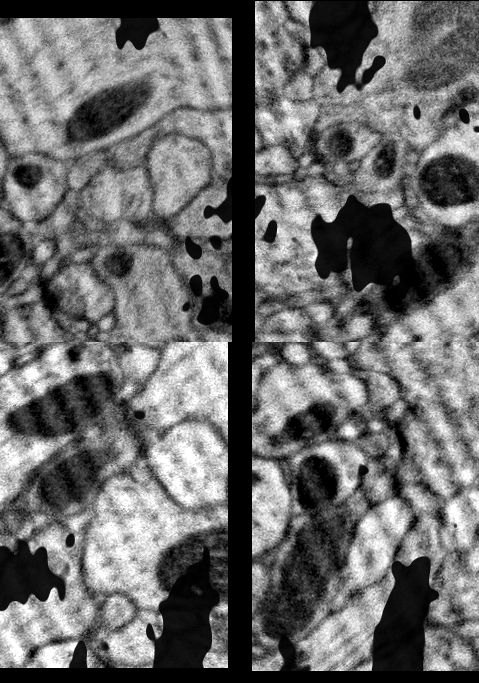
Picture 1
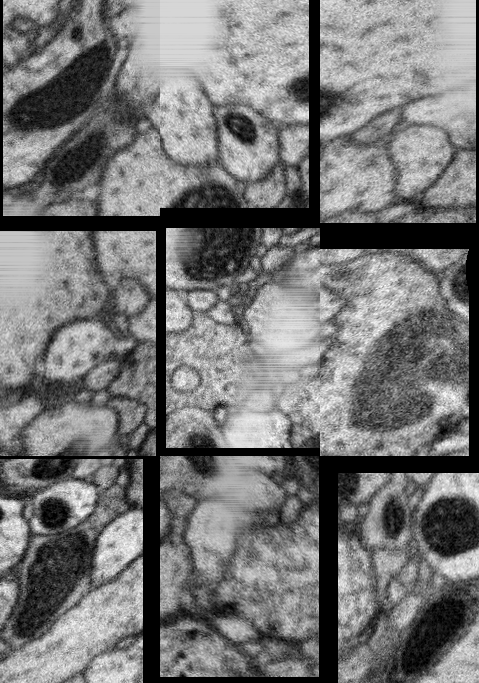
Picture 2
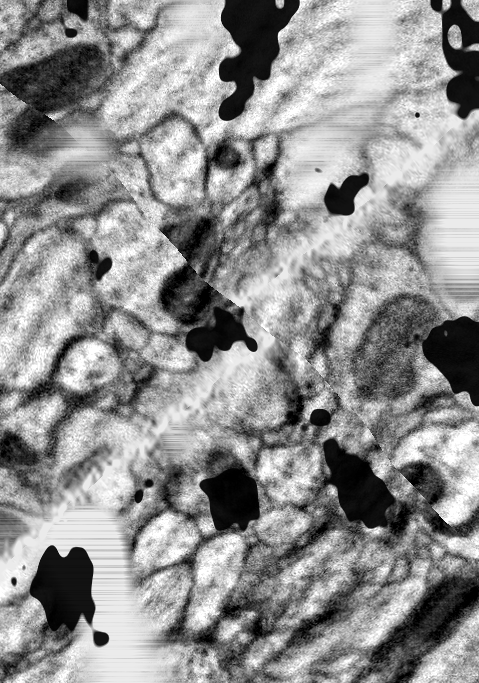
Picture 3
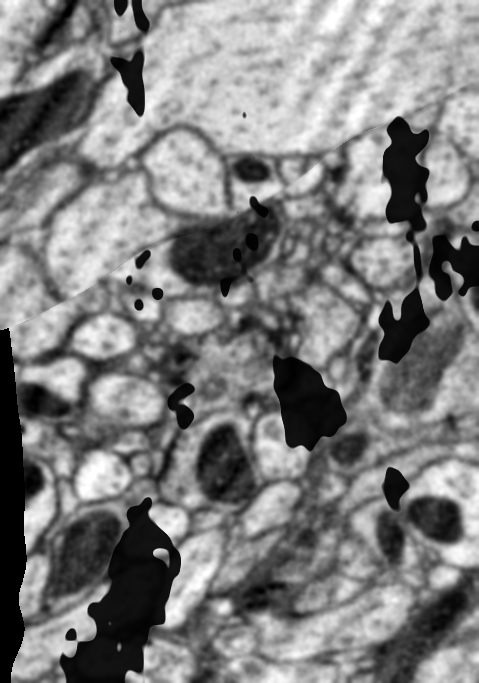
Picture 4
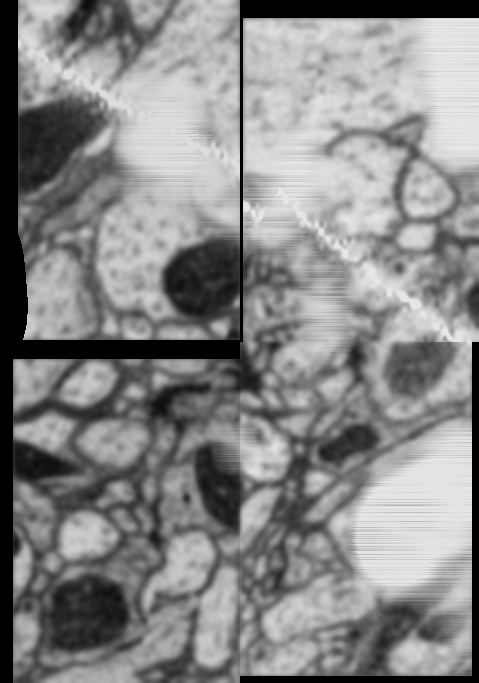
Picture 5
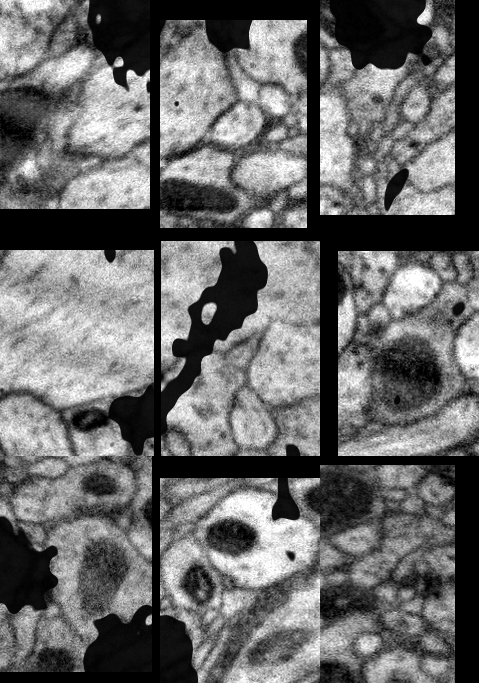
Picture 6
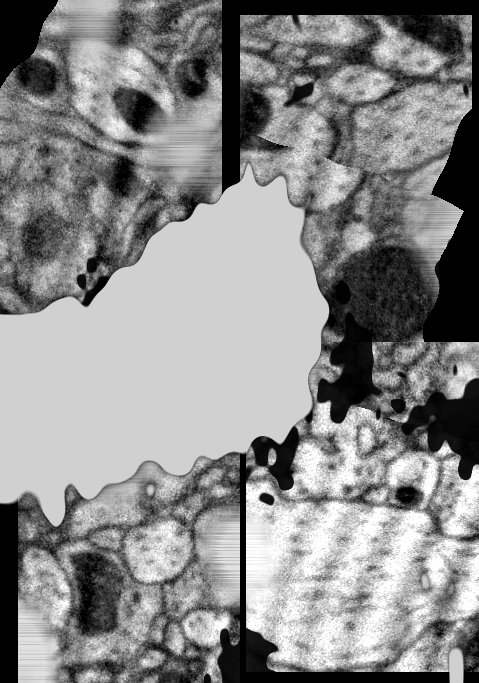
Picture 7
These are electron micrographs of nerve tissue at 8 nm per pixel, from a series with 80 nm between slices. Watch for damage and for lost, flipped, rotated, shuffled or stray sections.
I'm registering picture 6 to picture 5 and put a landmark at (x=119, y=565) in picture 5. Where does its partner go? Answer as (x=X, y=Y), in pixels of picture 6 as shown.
(x=435, y=315)

